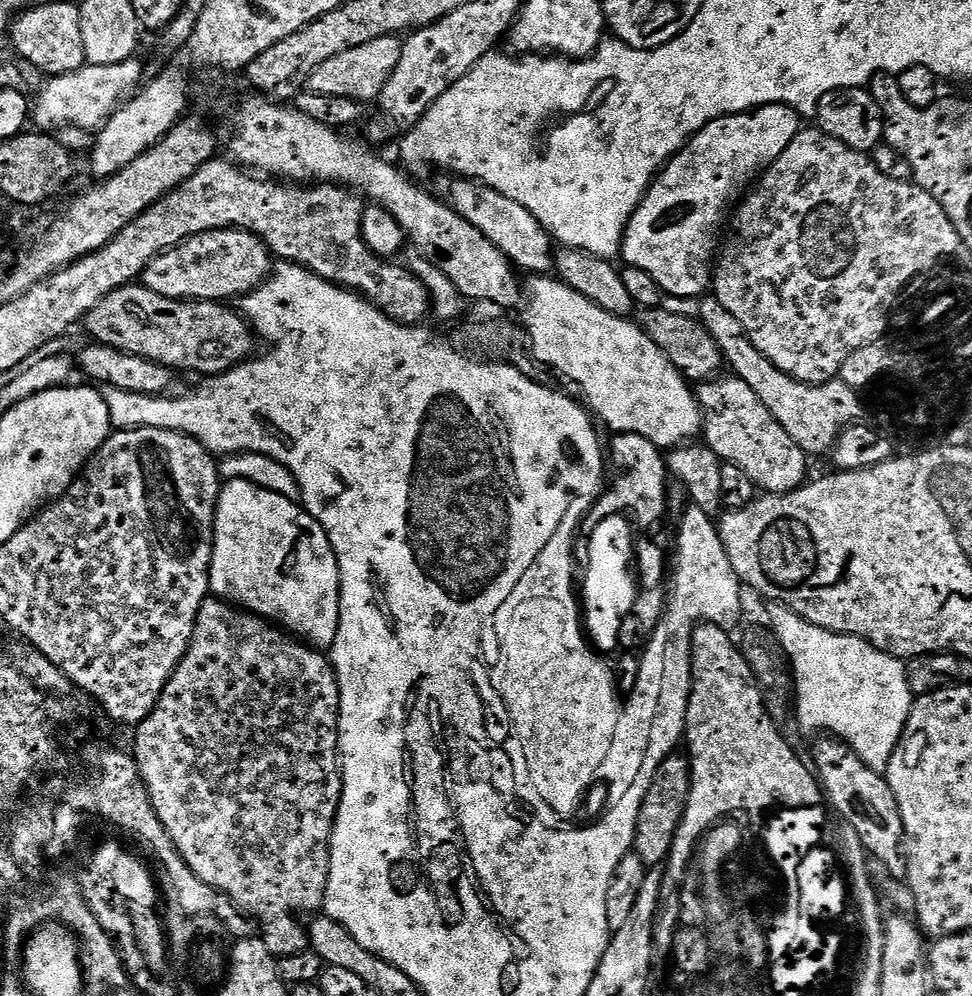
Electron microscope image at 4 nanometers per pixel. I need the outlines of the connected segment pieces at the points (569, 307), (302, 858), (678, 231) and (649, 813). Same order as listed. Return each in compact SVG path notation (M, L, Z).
M536 274L529 280L532 281L529 284L527 281L526 284L522 323L528 330L532 354L541 364L555 370L559 375L561 372L566 379L573 380L584 391L589 404L587 407L595 413L598 420L600 415L601 425L604 423L606 427L613 428L611 431L616 434L629 432L645 436L661 450L671 450L701 435L702 417L695 391L684 375L668 361L666 354L662 354L662 350L654 346L654 342L644 333L639 323L631 324L631 319L602 310L597 304L590 302L590 298L578 294L559 278Z
M209 598L202 602L202 610L198 610L194 634L192 635L192 641L188 647L187 654L182 658L182 662L174 670L170 682L166 682L166 686L162 690L162 694L158 698L154 710L144 721L135 725L134 732L136 732L136 749L134 749L134 755L136 758L136 765L140 771L140 777L146 786L146 790L150 794L152 805L158 814L158 818L162 824L166 826L166 832L170 834L170 838L174 842L178 854L186 862L186 866L190 866L190 870L194 870L194 874L198 874L198 878L202 878L208 886L214 886L222 895L229 896L236 904L236 907L239 908L245 916L255 921L259 927L260 924L264 927L262 939L268 949L271 950L273 956L283 958L285 956L297 956L299 952L309 951L308 929L303 923L300 925L299 922L296 921L296 916L302 915L303 912L308 912L307 914L316 914L323 909L324 899L326 898L326 886L330 878L332 828L336 824L336 815L340 809L340 792L344 788L344 778L340 767L340 683L336 677L336 670L332 666L331 659L329 659L321 649L311 647L307 643L301 642L297 637L273 624L272 621L266 620L262 616L255 616L253 612L247 611L227 600Z
M766 104L751 112L723 116L707 124L657 172L647 194L634 210L628 227L624 230L623 263L627 267L637 267L650 274L664 294L703 297L712 282L730 209L739 205L745 193L753 187L754 181L768 171L768 167L780 157L782 150L786 150L786 146L790 146L792 139L801 131L801 116L784 104Z
M675 752L667 756L659 766L652 779L650 790L643 799L638 814L638 825L635 827L633 851L642 858L645 867L659 867L672 848L674 834L681 824L685 813L686 802L689 801L690 782L692 781L691 761L685 753Z

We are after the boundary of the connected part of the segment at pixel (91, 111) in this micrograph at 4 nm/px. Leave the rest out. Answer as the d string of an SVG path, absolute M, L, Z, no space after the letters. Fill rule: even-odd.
M133 58L116 65L85 63L84 67L65 76L54 76L48 82L40 101L34 104L34 124L40 130L86 128L99 130L116 115L121 107L141 87L144 64Z

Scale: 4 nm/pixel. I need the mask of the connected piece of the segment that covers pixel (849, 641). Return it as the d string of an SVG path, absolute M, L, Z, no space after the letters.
M769 603L768 620L772 633L778 638L782 650L788 655L794 677L794 716L801 729L813 728L816 734L831 734L835 739L851 746L870 770L887 773L892 751L898 746L900 736L912 709L913 695L906 678L903 659L891 656L869 644L860 636L844 636L806 622L786 604Z

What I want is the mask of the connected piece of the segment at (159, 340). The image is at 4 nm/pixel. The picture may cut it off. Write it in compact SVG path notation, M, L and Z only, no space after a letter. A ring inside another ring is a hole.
M133 282L127 288L119 288L111 292L94 310L90 310L86 317L88 332L93 341L106 346L114 346L123 352L138 354L147 360L158 362L162 366L173 370L181 368L184 372L201 372L201 377L218 376L222 372L229 372L238 364L253 355L252 340L254 333L251 324L235 307L224 302L214 300L175 300L166 298L162 294L154 294L154 290L145 288Z

